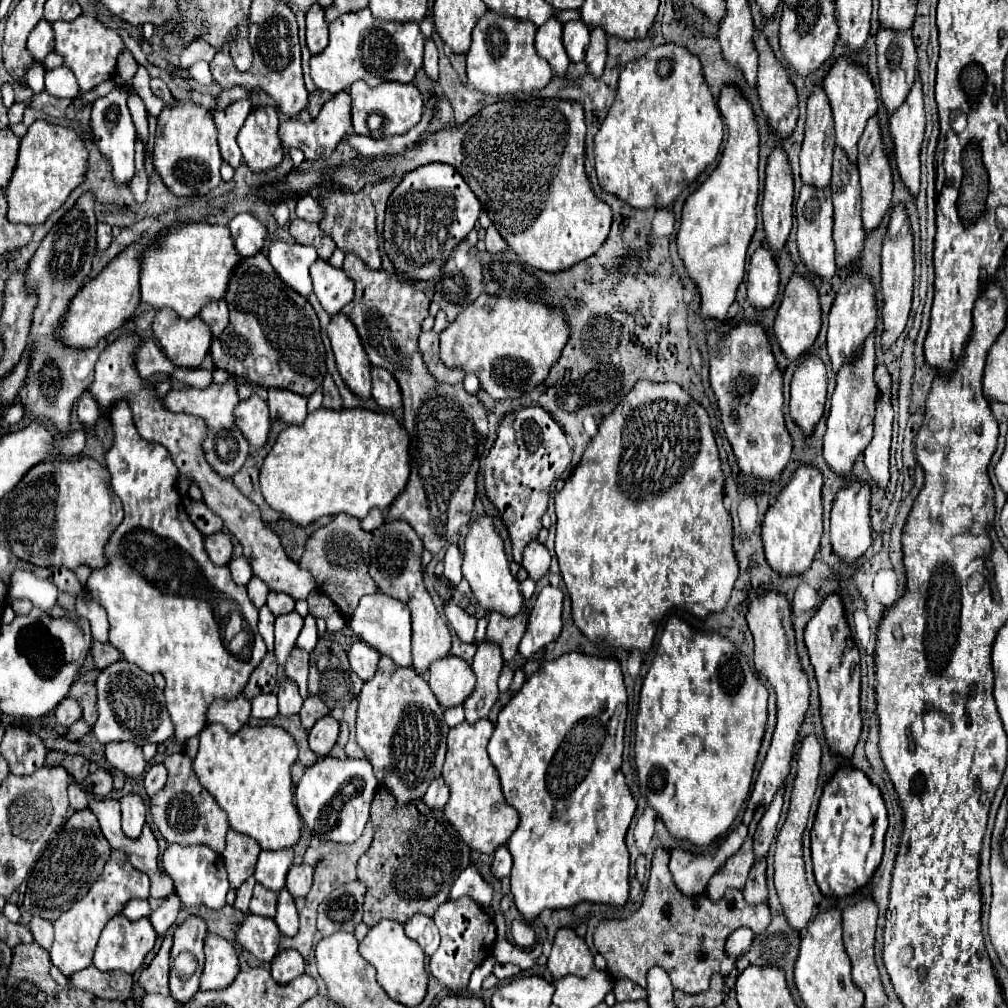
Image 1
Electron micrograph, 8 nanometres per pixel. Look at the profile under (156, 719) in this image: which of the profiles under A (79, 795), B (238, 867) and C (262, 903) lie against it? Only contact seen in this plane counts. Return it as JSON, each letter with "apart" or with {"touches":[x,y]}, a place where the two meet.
{"A":"apart","B":"apart","C":"apart"}

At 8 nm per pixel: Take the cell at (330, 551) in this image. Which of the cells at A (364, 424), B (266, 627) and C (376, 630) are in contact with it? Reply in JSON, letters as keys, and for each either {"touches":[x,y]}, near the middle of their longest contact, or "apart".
{"A":{"touches":[346,514]},"B":"apart","C":{"touches":[360,601]}}

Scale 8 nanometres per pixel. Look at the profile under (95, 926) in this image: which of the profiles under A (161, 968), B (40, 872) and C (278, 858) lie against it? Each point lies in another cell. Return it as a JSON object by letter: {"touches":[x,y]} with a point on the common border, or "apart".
{"A":"apart","B":{"touches":[88,887]},"C":"apart"}

